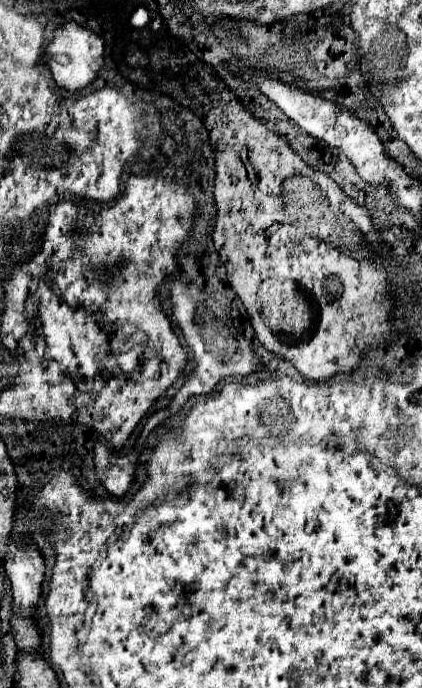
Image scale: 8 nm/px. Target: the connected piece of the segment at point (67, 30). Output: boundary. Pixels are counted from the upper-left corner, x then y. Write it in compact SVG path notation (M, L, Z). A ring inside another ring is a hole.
M68 23L58 29L58 47L54 41L54 59L46 59L46 63L50 65L50 71L60 87L68 91L80 91L96 79L96 73L102 67L102 51L104 43L100 37L96 37L88 29L78 27L76 23Z

